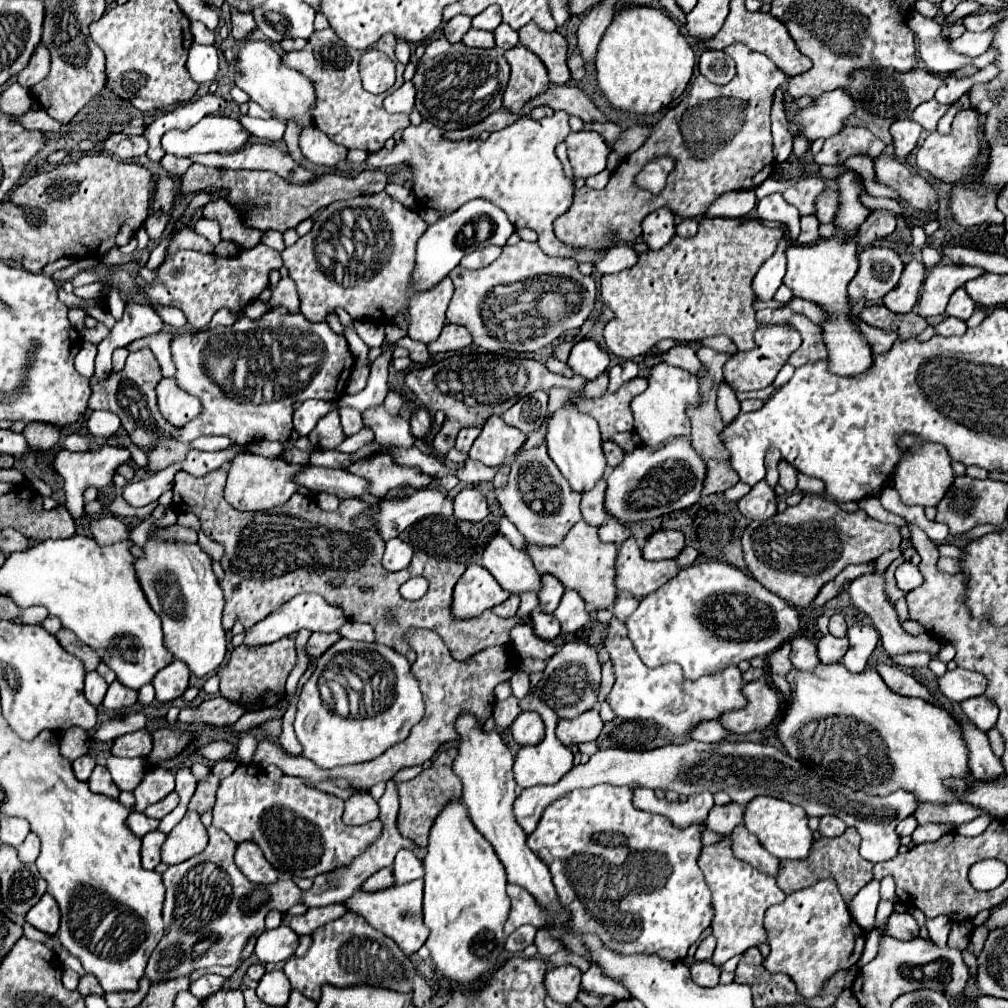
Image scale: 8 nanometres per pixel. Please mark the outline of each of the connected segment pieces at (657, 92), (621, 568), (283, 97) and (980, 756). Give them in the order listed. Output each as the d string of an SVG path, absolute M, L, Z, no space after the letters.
M645 5L621 9L597 51L597 83L615 109L633 115L651 115L681 97L695 67L695 55L677 25L661 11Z
M633 537L619 545L615 569L615 587L621 591L629 591L637 599L647 597L679 571L677 561L645 561Z
M245 41L239 47L235 63L235 85L249 93L249 97L259 103L263 109L275 111L275 117L281 121L295 119L301 127L311 125L311 107L315 89L307 77L301 77L297 71L285 67L275 49L265 41Z
M959 723L963 729L963 739L969 751L969 769L975 779L995 779L1003 775L1001 761L993 755L989 747L989 737L985 731L977 729L973 723Z

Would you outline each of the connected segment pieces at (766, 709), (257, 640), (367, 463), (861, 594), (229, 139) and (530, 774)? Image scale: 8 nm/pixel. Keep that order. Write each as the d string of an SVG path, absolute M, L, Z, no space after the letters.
M765 681L745 683L741 689L747 705L743 709L727 711L719 717L719 723L731 733L751 733L771 725L779 713L779 695Z
M301 593L297 597L293 597L291 601L287 601L285 605L281 605L281 609L273 611L269 617L265 617L265 621L259 621L257 625L253 625L247 633L245 633L245 647L259 647L259 645L269 645L275 643L277 639L291 635L299 629L309 629L309 631L337 631L343 623L345 623L345 615L341 613L341 609L329 605L321 595L317 593Z
M373 453L369 459L355 461L353 465L349 465L347 471L367 479L367 493L375 497L387 497L391 491L401 487L425 489L431 483L431 477L421 473L421 469L403 467L395 463L395 457L389 453Z
M869 573L869 575L863 575L863 577L857 577L851 585L849 585L849 593L851 593L851 599L855 603L855 607L863 613L867 613L873 621L873 627L879 631L881 635L881 643L883 647L887 649L889 655L901 655L901 653L917 653L917 651L927 651L931 655L937 655L941 645L935 637L931 637L929 633L923 633L923 635L909 635L901 629L901 623L899 623L899 617L893 609L893 605L889 603L887 595L885 595L885 589L883 589L883 575L879 573Z
M207 115L187 131L167 131L161 139L165 153L191 157L195 153L235 153L249 143L251 133L231 117Z
M533 689L529 691L529 695L525 695L523 699L519 699L519 707L523 711L537 711L545 724L545 736L541 743L537 745L527 745L527 747L521 747L515 755L515 763L513 763L513 777L515 777L515 783L523 789L529 789L533 785L551 785L551 783L557 783L571 767L573 767L573 753L569 747L565 747L557 737L555 737L555 728L559 720L557 714L550 707L545 707L543 701L533 695Z

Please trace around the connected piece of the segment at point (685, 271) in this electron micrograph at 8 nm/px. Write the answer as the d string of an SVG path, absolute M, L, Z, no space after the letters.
M701 219L701 227L695 237L681 239L673 237L663 249L647 251L639 255L635 267L603 275L601 279L601 301L611 307L615 317L605 327L605 345L611 353L621 359L633 359L645 355L657 341L675 339L679 343L689 343L703 337L727 335L733 339L739 351L753 349L753 333L759 327L755 319L753 301L753 277L765 259L773 255L779 237L783 235L781 227L765 227L761 221L751 219L745 225L739 225L737 219Z

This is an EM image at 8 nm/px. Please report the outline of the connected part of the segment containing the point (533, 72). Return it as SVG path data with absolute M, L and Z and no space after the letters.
M523 45L505 51L505 59L511 65L511 81L507 85L503 105L505 109L513 109L513 113L517 113L529 97L535 97L547 89L549 77L545 65Z

